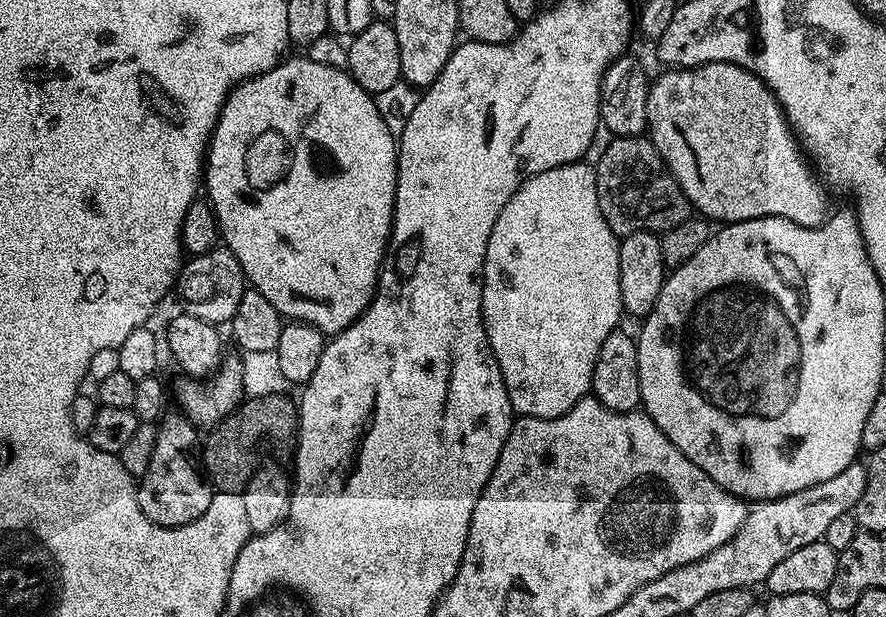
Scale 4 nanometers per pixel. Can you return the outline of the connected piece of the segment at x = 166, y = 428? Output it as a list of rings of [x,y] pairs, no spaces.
[[[169,411],[156,424],[150,466],[146,466],[146,474],[139,477],[136,490],[138,506],[142,514],[150,518],[150,522],[163,528],[187,528],[190,522],[206,514],[214,489],[204,474],[201,444],[202,436],[197,425],[193,424],[183,411]]]

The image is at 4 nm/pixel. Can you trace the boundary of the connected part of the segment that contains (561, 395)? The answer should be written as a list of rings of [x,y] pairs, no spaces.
[[[577,162],[563,164],[557,168],[546,170],[537,176],[529,176],[518,186],[516,193],[502,206],[502,214],[498,214],[498,222],[494,222],[494,230],[490,230],[490,242],[486,246],[484,259],[484,285],[482,286],[482,314],[484,329],[496,355],[498,366],[502,370],[502,378],[506,382],[506,394],[512,403],[512,411],[517,417],[533,416],[553,420],[571,410],[579,400],[589,395],[594,374],[594,362],[598,358],[598,350],[602,350],[602,342],[606,342],[609,334],[617,331],[616,324],[622,317],[620,306],[620,283],[618,282],[618,254],[620,240],[606,226],[606,218],[602,218],[602,210],[598,206],[598,190],[596,189],[596,170],[591,163]]]

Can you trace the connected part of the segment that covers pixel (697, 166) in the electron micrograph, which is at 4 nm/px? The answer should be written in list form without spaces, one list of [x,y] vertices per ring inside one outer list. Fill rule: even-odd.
[[[718,60],[704,62],[693,68],[664,70],[664,73],[657,80],[655,77],[651,81],[648,89],[647,135],[650,137],[653,146],[659,150],[660,157],[666,162],[666,166],[674,174],[678,186],[682,186],[682,190],[689,202],[692,203],[693,209],[701,217],[707,218],[709,221],[720,220],[719,222],[737,224],[743,220],[777,216],[778,218],[786,218],[798,226],[818,228],[829,219],[830,207],[828,208],[828,196],[824,193],[825,185],[822,183],[821,177],[814,171],[813,165],[806,159],[805,153],[802,151],[802,145],[796,133],[792,131],[792,125],[788,123],[788,119],[784,116],[784,109],[776,100],[776,95],[765,84],[764,77],[756,76],[742,66],[727,64],[724,60]]]

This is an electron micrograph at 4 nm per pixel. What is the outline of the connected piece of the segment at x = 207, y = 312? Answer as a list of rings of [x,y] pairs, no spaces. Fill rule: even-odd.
[[[218,246],[201,256],[191,257],[181,267],[178,277],[178,296],[182,301],[183,311],[217,326],[227,325],[231,321],[245,291],[246,281],[242,266],[236,255],[223,246]]]

